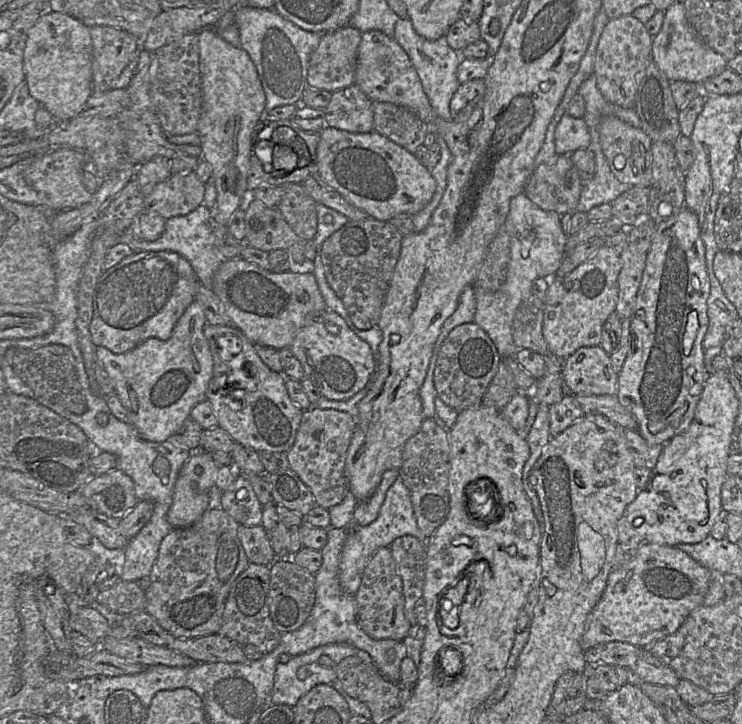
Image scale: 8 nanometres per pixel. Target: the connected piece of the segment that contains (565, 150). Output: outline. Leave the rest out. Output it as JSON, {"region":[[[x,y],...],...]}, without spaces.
{"region":[[[566,112],[555,129],[557,155],[570,155],[577,149],[586,149],[590,141],[590,133],[584,119],[574,118]]]}

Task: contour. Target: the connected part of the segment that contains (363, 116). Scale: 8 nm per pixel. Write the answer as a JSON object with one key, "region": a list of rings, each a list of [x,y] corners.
{"region":[[[352,84],[349,87],[333,92],[330,103],[323,110],[327,127],[351,133],[368,133],[374,130],[372,101],[357,85]]]}

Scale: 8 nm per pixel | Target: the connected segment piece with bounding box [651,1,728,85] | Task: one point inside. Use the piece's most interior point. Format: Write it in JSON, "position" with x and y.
{"position":[678,51]}

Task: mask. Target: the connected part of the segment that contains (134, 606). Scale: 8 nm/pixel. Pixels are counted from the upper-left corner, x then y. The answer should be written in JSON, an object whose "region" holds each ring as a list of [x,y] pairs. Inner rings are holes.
{"region":[[[119,579],[113,586],[101,591],[96,602],[118,614],[129,615],[145,610],[146,597],[145,591],[134,581]]]}

